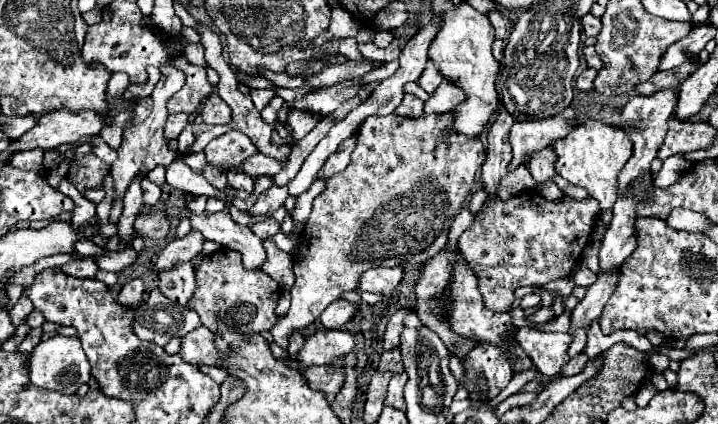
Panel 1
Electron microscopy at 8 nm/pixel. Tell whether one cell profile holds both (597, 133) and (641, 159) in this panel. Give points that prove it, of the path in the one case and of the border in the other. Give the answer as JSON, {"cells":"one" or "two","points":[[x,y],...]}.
{"cells":"two","points":[[618,126],[630,136],[630,140],[632,140],[634,145],[632,157],[625,163],[618,174],[617,190],[619,195]]}

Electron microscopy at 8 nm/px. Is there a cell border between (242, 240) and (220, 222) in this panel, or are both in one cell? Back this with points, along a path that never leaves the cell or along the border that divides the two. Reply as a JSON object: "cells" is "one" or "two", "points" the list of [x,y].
{"cells":"one","points":[[232,230]]}

